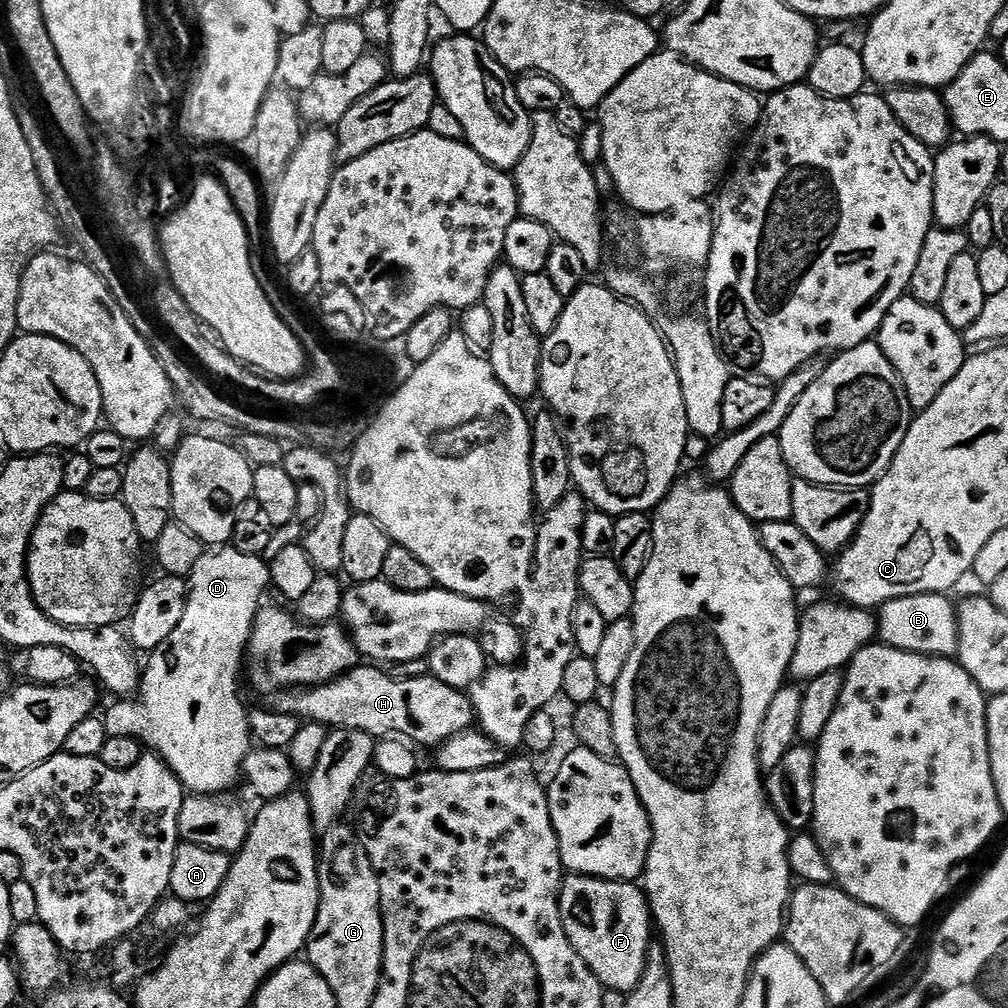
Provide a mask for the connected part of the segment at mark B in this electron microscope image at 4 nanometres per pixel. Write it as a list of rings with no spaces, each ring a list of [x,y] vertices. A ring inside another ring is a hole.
[[[927,592],[917,596],[894,598],[880,605],[878,609],[878,636],[892,648],[917,652],[923,656],[952,658],[960,651],[960,635],[956,621],[955,603],[948,601],[944,594]]]

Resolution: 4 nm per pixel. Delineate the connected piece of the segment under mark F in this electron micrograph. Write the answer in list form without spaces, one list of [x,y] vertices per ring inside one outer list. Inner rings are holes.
[[[568,874],[560,885],[560,913],[570,946],[574,946],[582,962],[586,962],[588,969],[600,979],[605,989],[625,994],[634,991],[640,984],[648,961],[648,946],[654,940],[654,921],[648,910],[647,895],[632,882]]]

